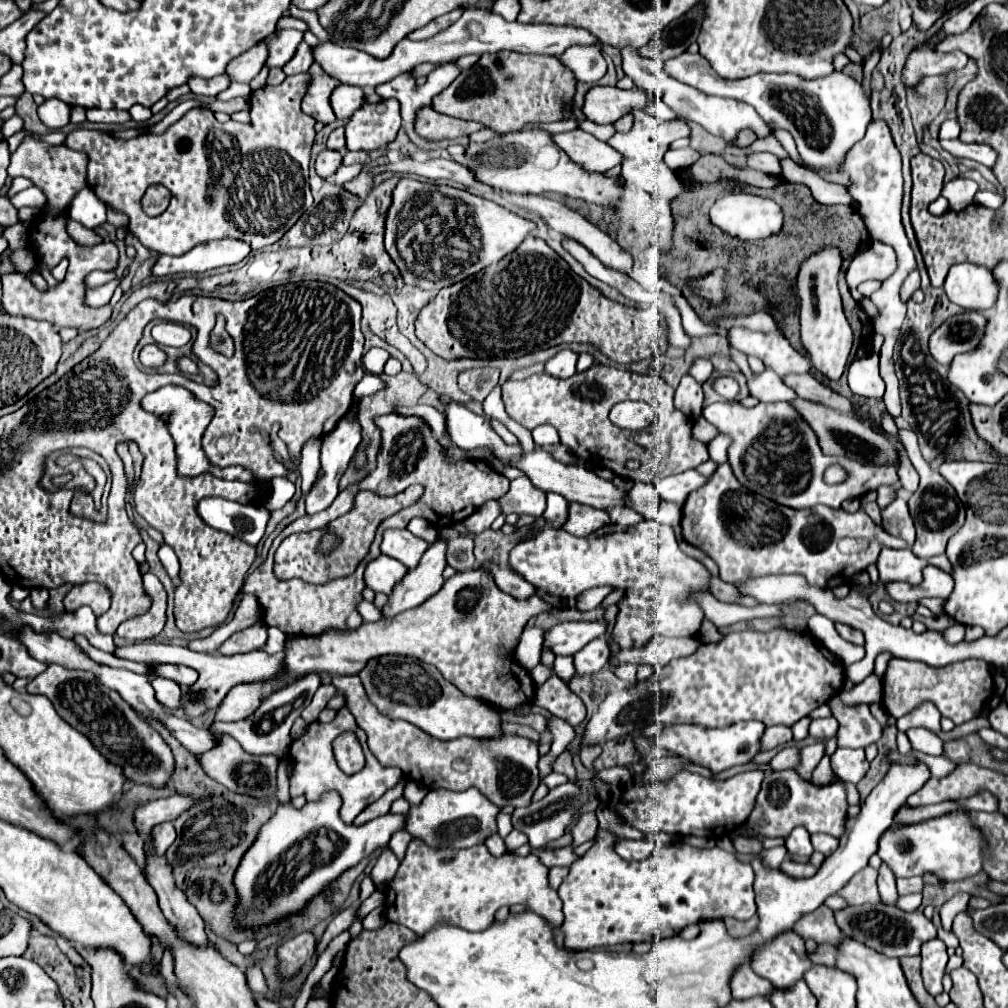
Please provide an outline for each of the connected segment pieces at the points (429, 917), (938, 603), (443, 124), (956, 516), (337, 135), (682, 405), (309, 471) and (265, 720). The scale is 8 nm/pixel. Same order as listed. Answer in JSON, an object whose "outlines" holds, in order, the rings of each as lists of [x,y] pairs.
{"outlines":[[[[412,838],[398,872],[388,884],[384,904],[386,920],[398,922],[420,936],[442,920],[468,930],[484,930],[494,922],[498,908],[512,904],[526,904],[554,926],[560,926],[564,920],[562,900],[548,886],[548,868],[534,854],[524,858],[504,854],[496,858],[484,844],[454,852],[448,848],[432,848]]],[[[922,598],[922,600],[918,600],[918,604],[930,608],[936,616],[944,614],[944,600],[940,600],[940,598]]],[[[424,108],[420,112],[420,120],[416,120],[416,130],[420,136],[426,136],[428,140],[446,140],[452,136],[464,136],[480,130],[480,124],[476,122],[464,122],[450,116],[440,116],[438,112],[432,112],[432,108]]],[[[898,428],[898,436],[900,436],[900,442],[902,442],[910,462],[914,464],[914,468],[916,468],[916,472],[920,476],[918,490],[908,500],[910,516],[912,516],[914,526],[916,526],[916,542],[912,546],[912,552],[916,556],[920,556],[920,558],[932,558],[932,556],[944,554],[948,538],[962,528],[962,524],[964,524],[964,504],[958,500],[954,488],[940,476],[940,472],[930,470],[930,466],[926,464],[926,460],[920,454],[916,434],[912,430]]],[[[336,128],[330,138],[328,138],[328,144],[326,144],[330,150],[338,150],[338,152],[344,152],[346,150],[346,140],[344,140],[344,128]]],[[[682,376],[678,388],[676,388],[676,396],[674,396],[674,406],[688,414],[690,418],[698,418],[702,414],[702,386],[692,378],[692,376]]],[[[310,438],[300,450],[298,472],[302,476],[302,494],[308,494],[312,484],[316,482],[316,474],[320,470],[320,448],[322,438]]],[[[308,674],[288,686],[282,686],[278,692],[272,692],[268,694],[266,698],[262,698],[260,702],[260,708],[244,718],[244,720],[238,720],[238,722],[222,722],[222,728],[220,732],[224,734],[230,734],[234,740],[240,742],[240,746],[246,750],[246,752],[252,752],[252,754],[274,754],[278,758],[282,756],[288,756],[288,750],[290,750],[290,728],[294,724],[294,720],[300,716],[300,712],[304,710],[304,706],[308,704],[308,700],[312,700],[314,692],[318,690],[320,686],[320,678],[318,674]]]]}

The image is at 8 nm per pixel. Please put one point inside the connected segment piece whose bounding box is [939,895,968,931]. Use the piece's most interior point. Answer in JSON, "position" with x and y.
{"position":[948,911]}

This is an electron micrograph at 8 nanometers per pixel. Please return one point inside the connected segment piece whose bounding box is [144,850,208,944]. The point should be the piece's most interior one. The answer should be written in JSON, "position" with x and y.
{"position":[178,911]}

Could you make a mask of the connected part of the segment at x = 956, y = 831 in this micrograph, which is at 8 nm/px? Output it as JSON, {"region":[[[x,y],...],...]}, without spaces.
{"region":[[[952,812],[936,820],[926,820],[924,824],[906,824],[900,828],[890,828],[880,838],[878,856],[892,868],[896,878],[910,878],[910,876],[922,876],[924,872],[932,872],[942,880],[952,882],[952,880],[964,880],[982,872],[982,862],[984,862],[982,850],[984,850],[984,836],[980,834],[980,830],[972,828],[972,822],[962,812]]]}

